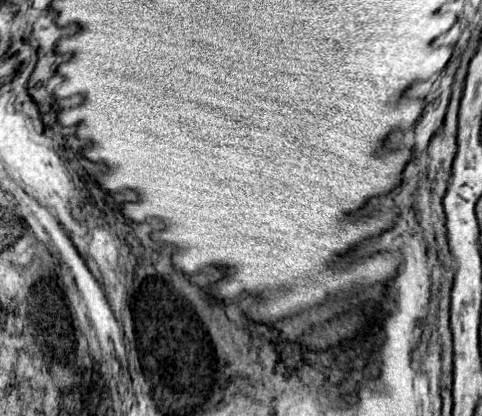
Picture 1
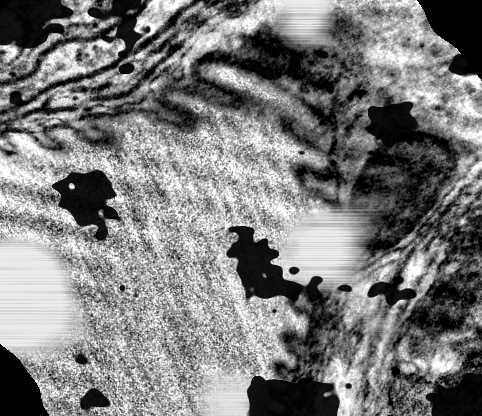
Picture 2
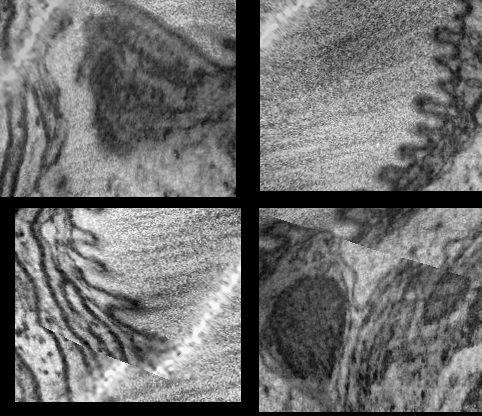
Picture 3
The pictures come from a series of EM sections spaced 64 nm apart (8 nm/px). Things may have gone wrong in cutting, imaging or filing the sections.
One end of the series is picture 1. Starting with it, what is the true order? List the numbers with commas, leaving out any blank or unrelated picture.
1, 2, 3

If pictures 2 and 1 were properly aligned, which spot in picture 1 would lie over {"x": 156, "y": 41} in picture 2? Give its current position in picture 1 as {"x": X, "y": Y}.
{"x": 441, "y": 245}

